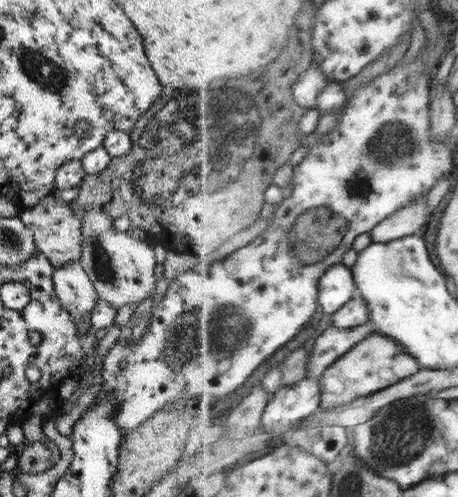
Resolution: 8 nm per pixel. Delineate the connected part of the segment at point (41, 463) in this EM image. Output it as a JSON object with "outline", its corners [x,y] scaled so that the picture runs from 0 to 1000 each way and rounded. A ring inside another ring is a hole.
{"outline":[[[94,881],[92,885],[76,887],[74,891],[50,893],[39,905],[33,907],[39,932],[35,950],[81,954],[98,950],[116,934],[111,930],[111,907],[107,903],[114,897],[114,889]]]}

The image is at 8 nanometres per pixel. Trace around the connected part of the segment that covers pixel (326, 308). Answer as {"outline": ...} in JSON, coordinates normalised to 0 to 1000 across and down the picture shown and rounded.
{"outline":[[[749,529],[731,531],[714,541],[701,559],[697,612],[707,628],[727,634],[782,590],[769,539],[749,533]]]}

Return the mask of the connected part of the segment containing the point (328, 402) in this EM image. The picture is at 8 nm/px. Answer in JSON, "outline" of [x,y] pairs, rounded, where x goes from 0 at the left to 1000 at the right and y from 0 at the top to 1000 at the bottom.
{"outline":[[[810,672],[736,722],[736,728],[718,736],[694,763],[705,793],[699,821],[729,825],[736,817],[766,813],[779,801],[823,793],[849,777],[869,773],[884,759],[895,759],[917,744],[924,740],[917,728],[910,728],[910,720],[889,712],[884,700],[867,692],[858,680],[845,680],[836,672]]]}

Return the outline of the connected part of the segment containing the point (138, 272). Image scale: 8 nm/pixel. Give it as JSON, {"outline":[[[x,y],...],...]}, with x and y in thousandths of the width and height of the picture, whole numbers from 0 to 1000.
{"outline":[[[197,421],[175,447],[177,511],[172,527],[192,555],[212,598],[251,622],[297,616],[332,594],[352,543],[338,529],[334,499],[314,485],[247,461],[247,441],[218,421]]]}

